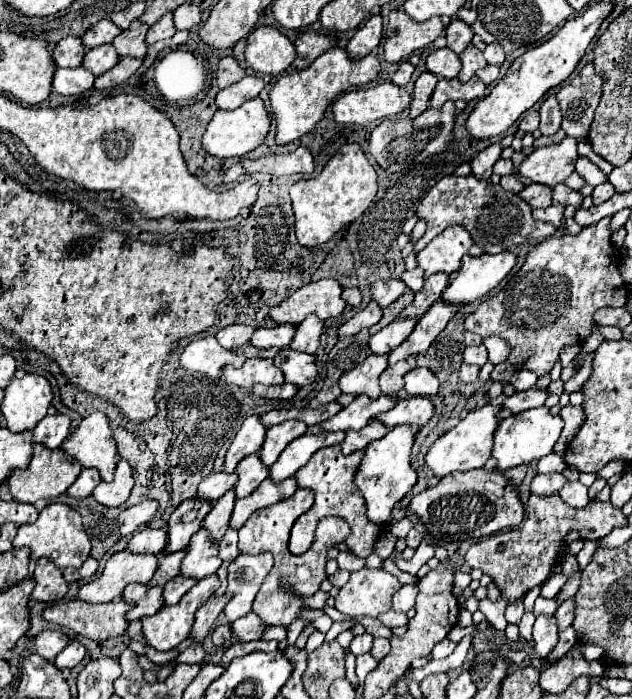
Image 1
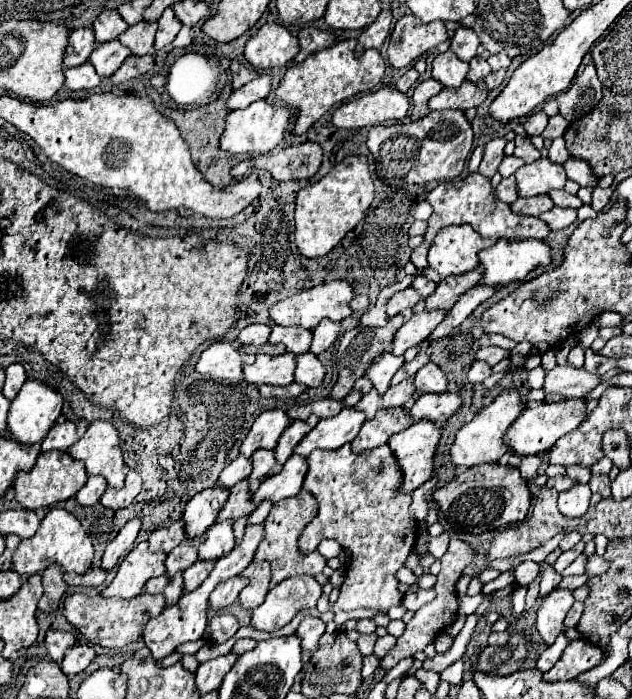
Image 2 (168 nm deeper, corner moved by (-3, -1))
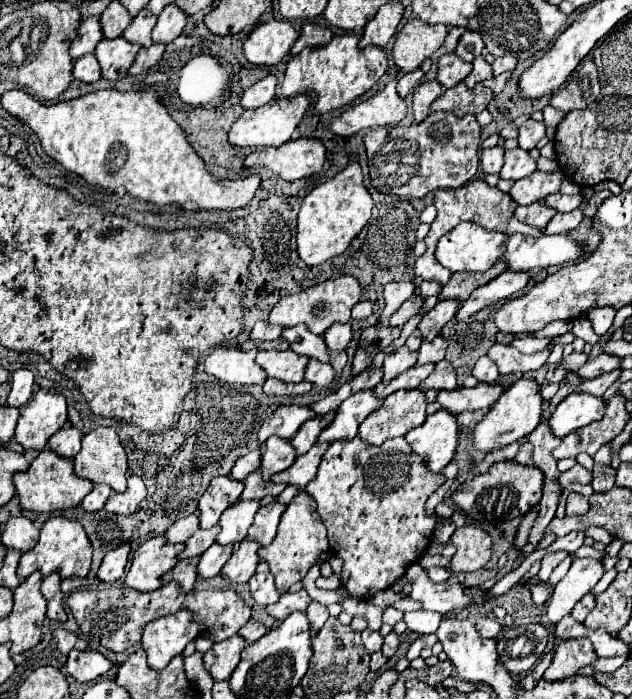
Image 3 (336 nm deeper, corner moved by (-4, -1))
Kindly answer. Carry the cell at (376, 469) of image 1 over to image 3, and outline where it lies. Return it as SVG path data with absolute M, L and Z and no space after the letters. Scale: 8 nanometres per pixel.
M441 409L435 415L429 415L425 425L411 429L405 435L405 439L411 445L411 449L427 461L427 467L431 471L441 473L455 455L457 435L457 415Z

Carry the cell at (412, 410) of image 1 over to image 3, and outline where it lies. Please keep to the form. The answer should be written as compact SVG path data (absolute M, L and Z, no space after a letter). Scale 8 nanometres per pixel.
M477 383L475 387L457 387L453 391L439 391L437 401L441 403L443 409L451 413L461 413L461 411L487 411L495 405L495 401L503 395L505 387L501 383Z

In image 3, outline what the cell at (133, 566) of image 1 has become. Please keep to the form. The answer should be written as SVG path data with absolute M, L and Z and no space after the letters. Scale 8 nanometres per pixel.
M165 535L145 541L135 551L135 563L125 577L125 587L137 591L155 591L163 585L161 577L179 561L185 543L169 543Z

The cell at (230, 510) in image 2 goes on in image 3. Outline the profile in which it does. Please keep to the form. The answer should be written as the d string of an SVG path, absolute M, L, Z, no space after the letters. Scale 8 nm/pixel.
M253 471L247 479L245 479L245 489L241 493L241 499L261 499L265 495L273 495L277 497L287 485L275 485L271 481L263 481L259 471Z

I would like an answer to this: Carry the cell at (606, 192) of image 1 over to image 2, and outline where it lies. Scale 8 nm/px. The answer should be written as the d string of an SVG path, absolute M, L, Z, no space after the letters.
M594 187L594 193L592 193L592 207L594 207L594 211L602 211L604 209L604 205L610 201L610 197L612 197L612 187L608 187L608 189L602 189L602 187Z

